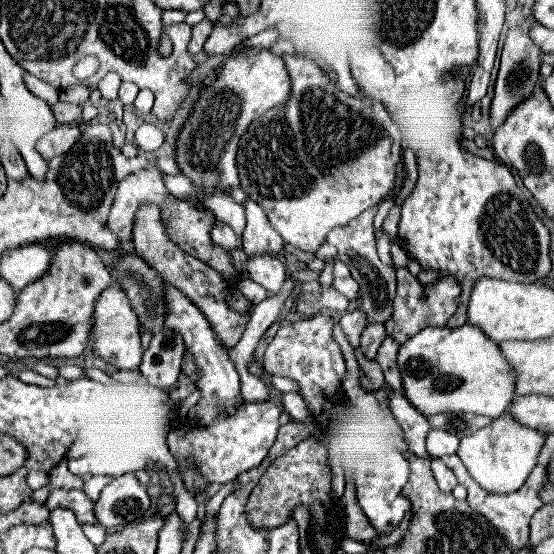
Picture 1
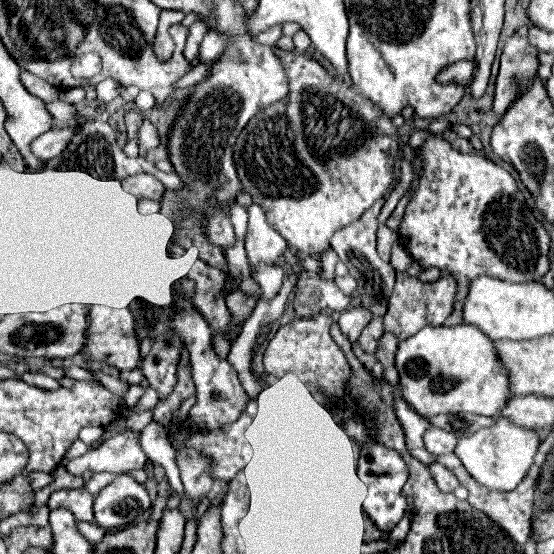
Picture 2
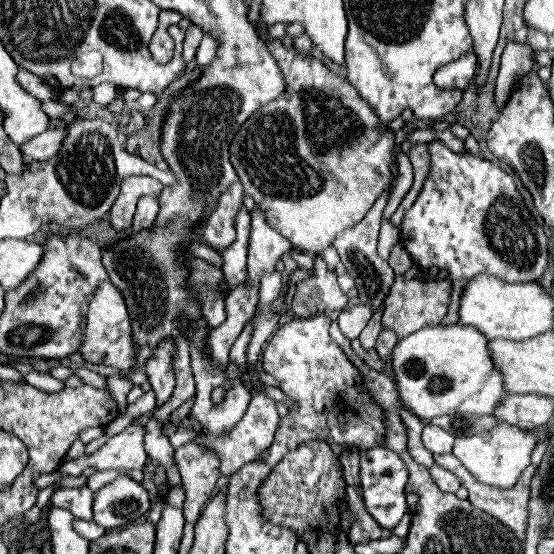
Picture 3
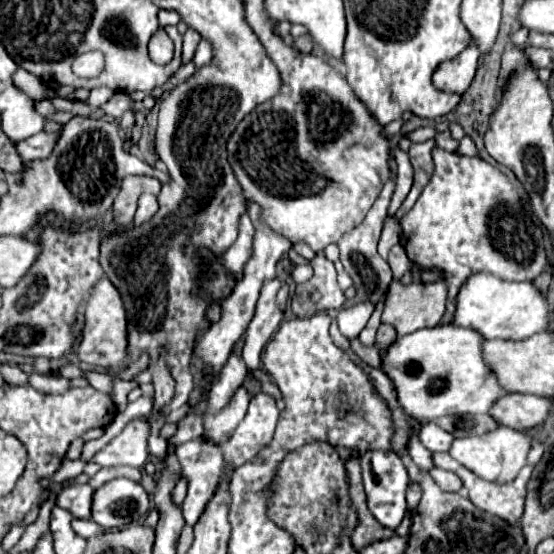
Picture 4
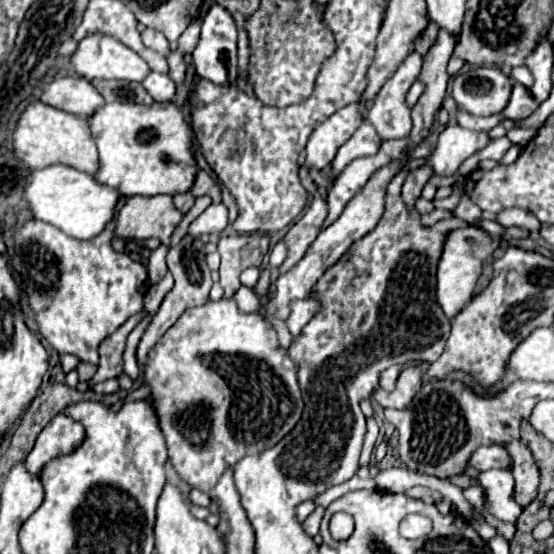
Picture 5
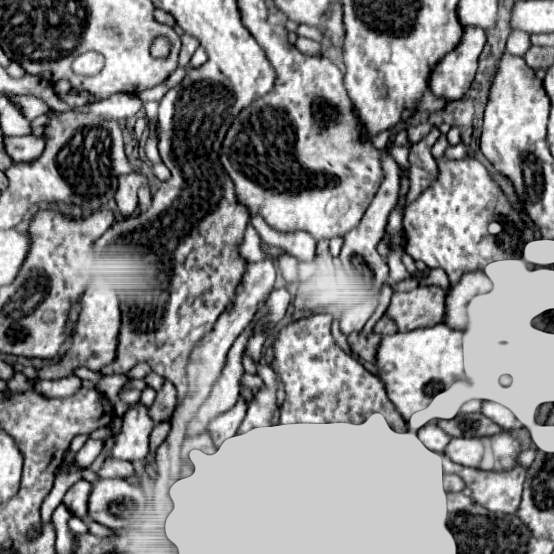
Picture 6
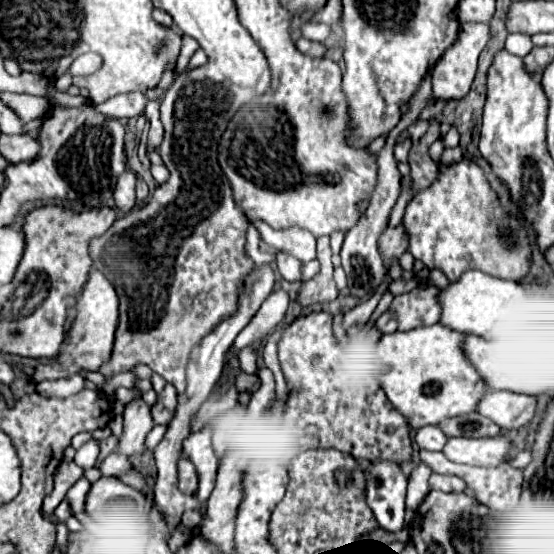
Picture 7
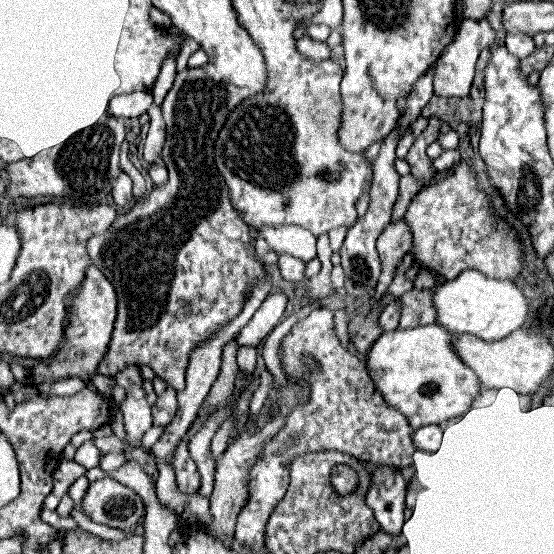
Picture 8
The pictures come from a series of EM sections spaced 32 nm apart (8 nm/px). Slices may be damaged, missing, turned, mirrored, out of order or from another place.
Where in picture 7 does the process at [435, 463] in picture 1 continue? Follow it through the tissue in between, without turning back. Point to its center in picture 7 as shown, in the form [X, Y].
[450, 484]

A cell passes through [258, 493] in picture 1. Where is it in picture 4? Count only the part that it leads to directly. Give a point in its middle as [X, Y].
[313, 503]

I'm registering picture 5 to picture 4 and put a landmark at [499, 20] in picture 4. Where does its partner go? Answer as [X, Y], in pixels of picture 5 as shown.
[5, 480]

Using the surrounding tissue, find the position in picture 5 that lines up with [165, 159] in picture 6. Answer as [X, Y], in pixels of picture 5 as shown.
[361, 416]

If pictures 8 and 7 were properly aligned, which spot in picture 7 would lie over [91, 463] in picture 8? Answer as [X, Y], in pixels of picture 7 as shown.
[91, 463]

